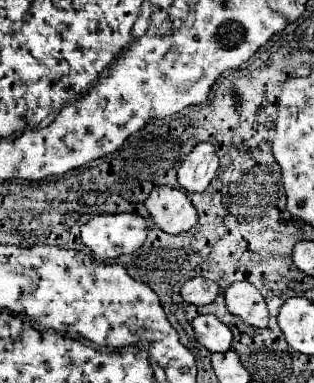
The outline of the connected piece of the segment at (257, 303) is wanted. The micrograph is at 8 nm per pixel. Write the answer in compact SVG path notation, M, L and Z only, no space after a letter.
M235 282L225 290L225 304L227 310L239 318L243 318L247 324L257 328L269 326L269 310L259 294L259 290L253 288L251 282Z

